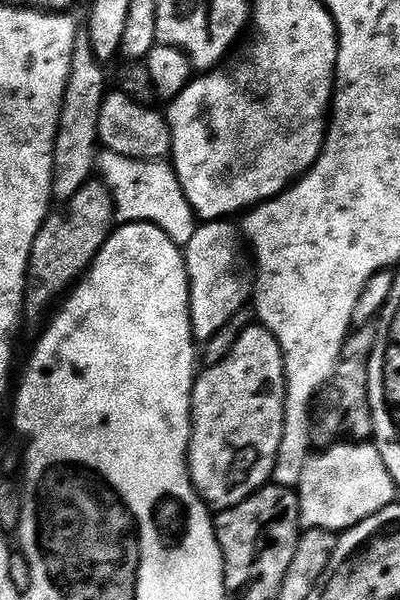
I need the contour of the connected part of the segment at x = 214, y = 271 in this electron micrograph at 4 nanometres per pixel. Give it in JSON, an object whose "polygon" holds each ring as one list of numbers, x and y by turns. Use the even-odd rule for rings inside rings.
{"polygon":[[233,220,207,221,199,224,192,239,184,247,186,270,190,280,190,326,194,332,195,342,210,341,242,308,247,308,251,300,255,278,252,276,252,265,246,262,246,253,242,250,244,237,239,226]]}

